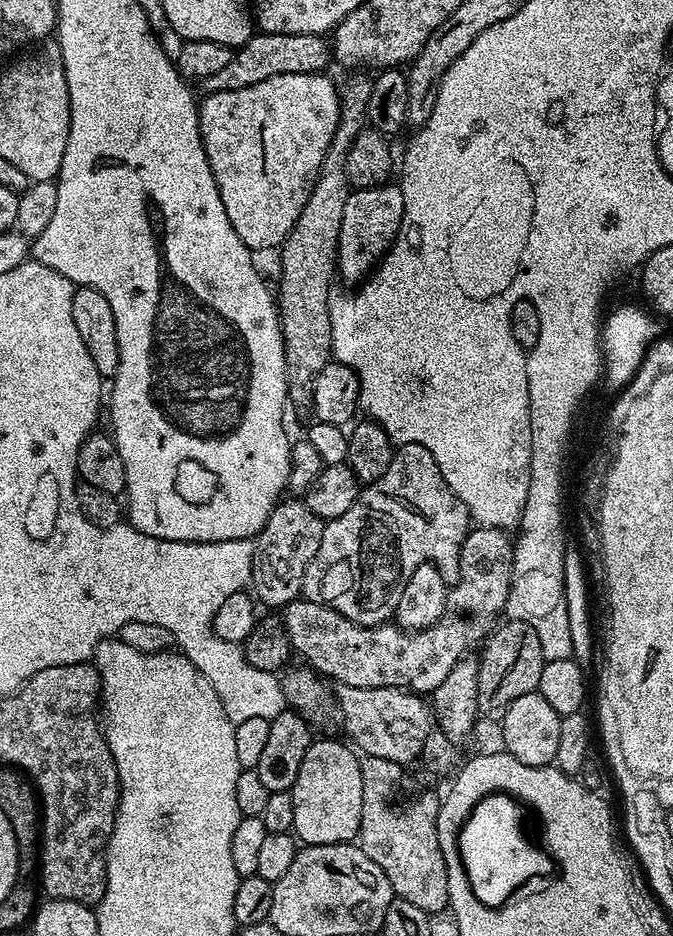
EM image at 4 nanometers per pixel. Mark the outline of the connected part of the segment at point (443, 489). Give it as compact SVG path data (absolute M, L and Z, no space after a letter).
M401 444L377 480L361 487L354 506L325 523L318 554L306 566L303 599L338 606L359 628L387 624L395 617L398 598L418 566L433 564L449 586L459 581L460 547L469 531L466 506L442 478L430 450Z

